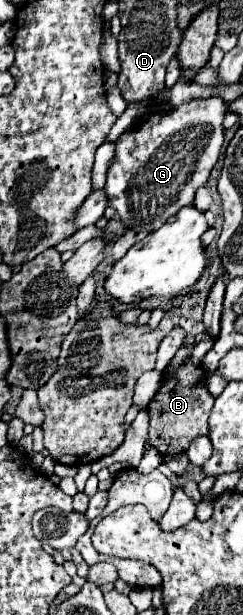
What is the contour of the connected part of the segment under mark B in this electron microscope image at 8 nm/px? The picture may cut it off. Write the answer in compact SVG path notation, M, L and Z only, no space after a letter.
M189 360L179 366L175 372L167 374L163 378L163 384L151 404L147 406L151 422L149 422L149 442L155 446L163 456L167 454L181 454L189 448L189 444L197 438L209 432L209 414L213 408L213 398L205 388L203 368L193 366Z

